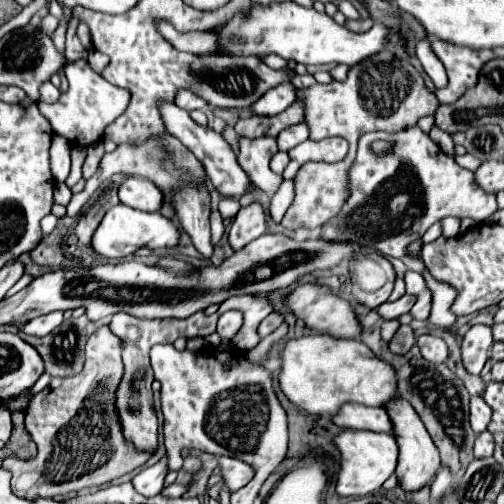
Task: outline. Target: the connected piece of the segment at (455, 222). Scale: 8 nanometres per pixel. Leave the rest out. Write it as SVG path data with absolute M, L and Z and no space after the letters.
M445 217L443 221L441 221L441 225L443 225L443 237L453 237L455 233L459 233L459 219L455 219L455 217Z

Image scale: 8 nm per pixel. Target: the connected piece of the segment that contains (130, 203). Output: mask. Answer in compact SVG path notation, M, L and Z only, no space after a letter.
M127 177L119 187L117 195L123 205L143 211L159 211L163 201L161 191L151 181L139 177Z

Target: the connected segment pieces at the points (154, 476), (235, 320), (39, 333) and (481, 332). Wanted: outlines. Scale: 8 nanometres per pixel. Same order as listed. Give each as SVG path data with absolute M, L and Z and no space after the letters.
M163 457L157 465L143 469L139 475L133 477L133 487L145 497L155 497L163 489L163 479L167 475L167 457Z
M227 311L219 317L219 323L217 323L217 335L221 339L233 339L237 335L237 331L241 329L243 325L243 313L241 311Z
M49 313L49 315L41 315L31 319L27 325L21 327L23 333L27 335L35 335L35 337L45 337L49 335L55 327L59 327L63 323L63 313Z
M473 325L465 333L461 341L461 357L467 373L471 375L481 373L485 361L489 359L491 345L493 345L493 337L491 337L491 327L487 325Z

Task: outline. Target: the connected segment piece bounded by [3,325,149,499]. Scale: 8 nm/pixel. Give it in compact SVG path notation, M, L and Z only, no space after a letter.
M107 325L99 327L95 335L89 337L85 347L85 367L75 377L55 377L51 383L37 393L25 411L25 427L33 441L37 443L37 455L33 459L19 459L19 457L7 457L3 461L3 467L13 473L11 489L15 495L23 499L37 499L37 497L57 497L67 493L77 493L79 489L103 485L109 483L137 467L143 467L147 463L147 453L139 453L133 445L125 441L121 435L121 425L115 413L115 385L121 381L123 375L123 361L121 361L121 341L113 333L109 333Z

